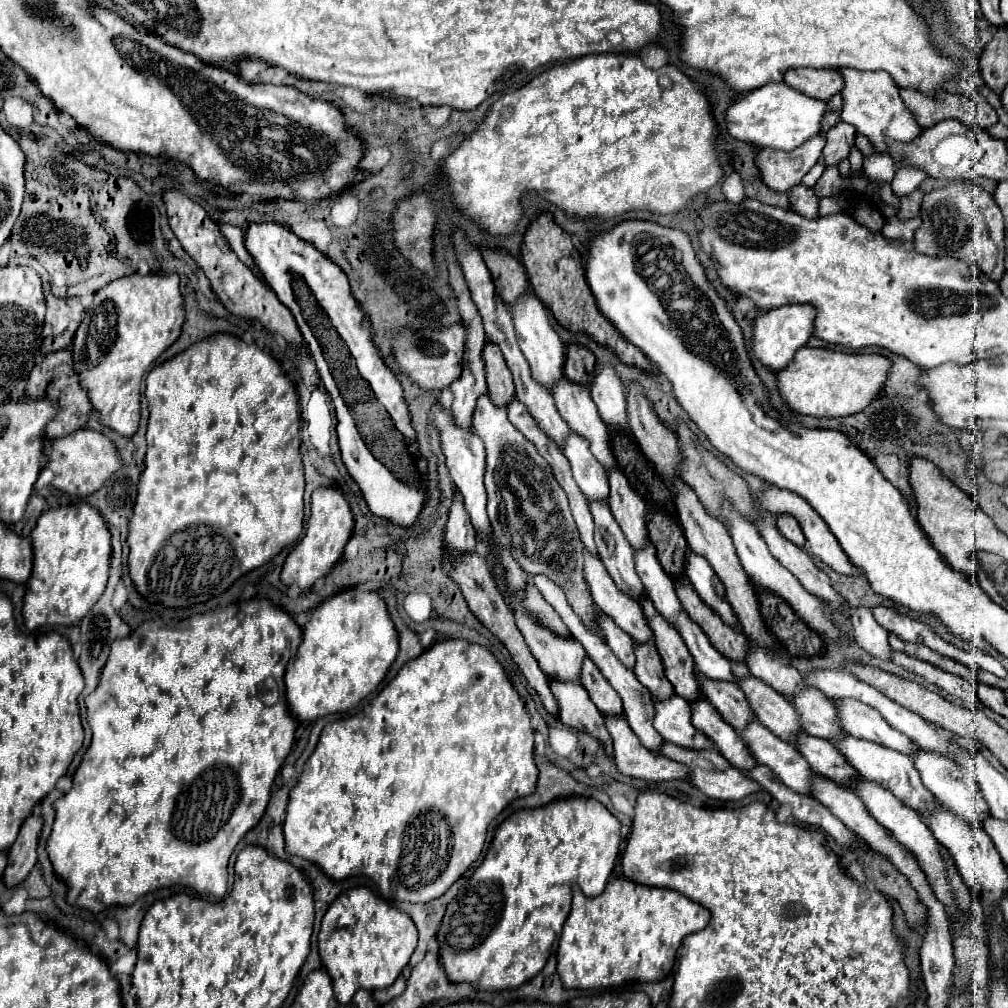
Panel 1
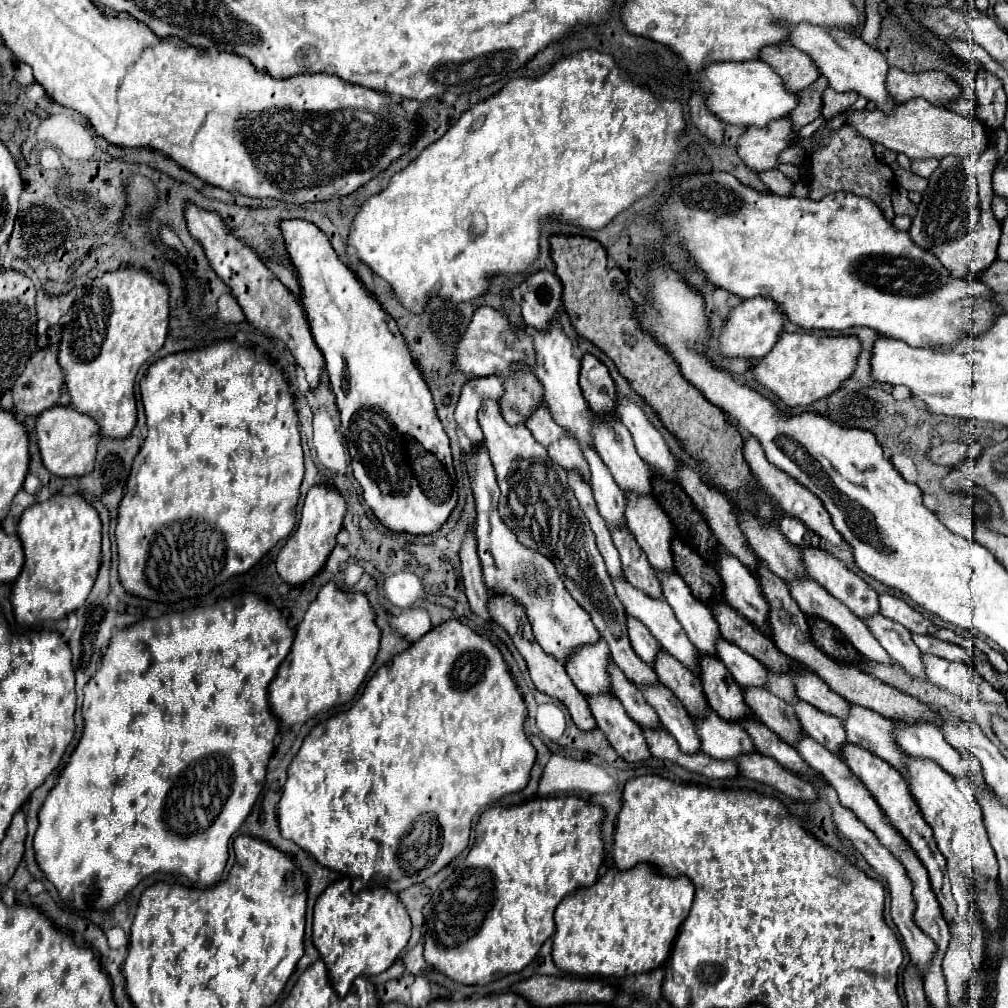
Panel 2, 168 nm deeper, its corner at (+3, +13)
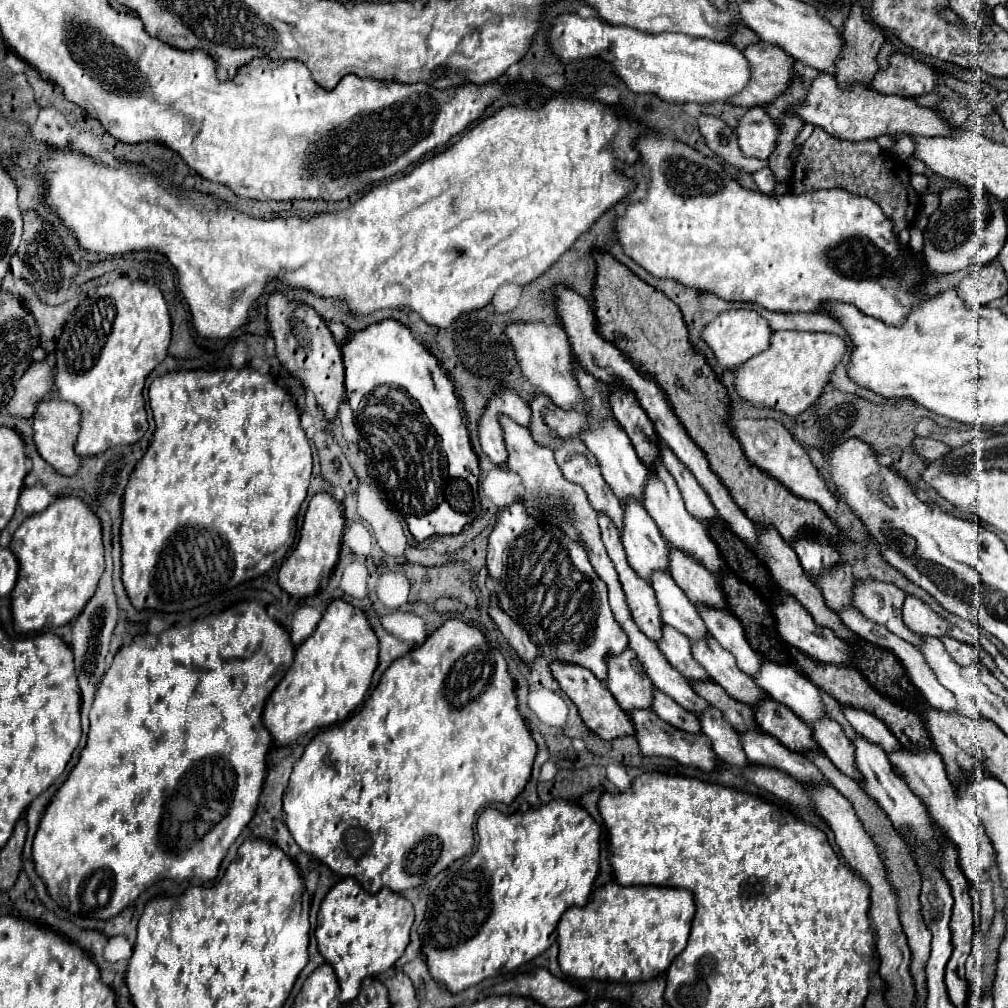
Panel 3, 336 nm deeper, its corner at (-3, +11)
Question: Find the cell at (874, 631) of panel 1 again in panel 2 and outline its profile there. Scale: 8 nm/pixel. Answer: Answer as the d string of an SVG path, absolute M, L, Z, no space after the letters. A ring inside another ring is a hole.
M876 614L868 620L868 628L872 628L872 634L876 640L890 652L890 656L914 678L928 682L926 668L922 662L922 650L914 644L912 634L898 622L884 618L882 614Z

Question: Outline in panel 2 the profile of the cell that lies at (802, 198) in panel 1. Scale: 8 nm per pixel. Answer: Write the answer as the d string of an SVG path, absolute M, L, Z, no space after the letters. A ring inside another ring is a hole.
M770 168L770 170L764 170L764 172L758 172L758 178L764 182L764 186L774 192L774 194L780 194L780 196L790 196L790 190L794 186L794 182L790 178L786 178L778 168Z

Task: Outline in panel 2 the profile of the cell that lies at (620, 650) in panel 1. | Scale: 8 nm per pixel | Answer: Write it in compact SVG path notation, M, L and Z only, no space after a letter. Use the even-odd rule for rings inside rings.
M628 616L628 634L630 634L630 640L634 644L634 650L640 658L644 658L644 662L648 664L654 664L656 662L656 656L658 652L662 650L660 642L652 638L650 630L638 620L638 618L630 618Z

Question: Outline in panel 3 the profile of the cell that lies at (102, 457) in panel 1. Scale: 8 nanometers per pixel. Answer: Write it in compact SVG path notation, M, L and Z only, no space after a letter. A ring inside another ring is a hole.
M44 400L36 406L32 420L34 420L32 424L34 442L36 442L40 456L62 476L76 474L82 458L74 454L74 440L78 438L78 430L82 428L82 412L74 404L64 402L64 400Z

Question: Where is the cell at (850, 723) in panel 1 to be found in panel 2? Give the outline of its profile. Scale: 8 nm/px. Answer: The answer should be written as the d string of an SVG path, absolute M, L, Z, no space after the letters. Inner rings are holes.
M896 722L900 736L900 744L904 744L904 750L922 760L936 762L942 770L946 770L952 776L970 780L978 788L988 788L980 760L976 756L962 756L958 750L954 750L942 736L938 728L932 728L932 724L900 724Z

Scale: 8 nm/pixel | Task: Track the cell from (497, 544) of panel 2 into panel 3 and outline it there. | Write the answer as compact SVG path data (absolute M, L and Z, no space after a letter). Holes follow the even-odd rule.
M514 502L500 510L494 530L488 538L488 558L486 558L488 576L492 580L498 602L502 610L508 616L512 616L528 632L530 640L536 646L540 646L546 658L556 658L568 664L578 664L590 670L596 678L604 680L608 656L620 654L628 646L626 634L612 618L608 598L606 598L606 586L596 576L594 568L576 556L576 554L582 554L582 550L576 546L574 540L564 536L558 528L550 528L550 526L548 530L544 526L544 540L538 538L540 532L542 528L538 526L536 520L528 518L520 502Z

